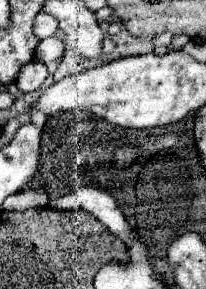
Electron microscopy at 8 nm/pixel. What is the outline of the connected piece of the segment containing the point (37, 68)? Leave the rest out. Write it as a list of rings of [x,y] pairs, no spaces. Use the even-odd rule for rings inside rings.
[[[32,60],[32,62],[22,66],[22,70],[20,70],[18,78],[16,78],[16,86],[22,92],[34,92],[34,90],[38,90],[44,84],[46,76],[48,76],[46,66],[40,64],[38,60]]]

